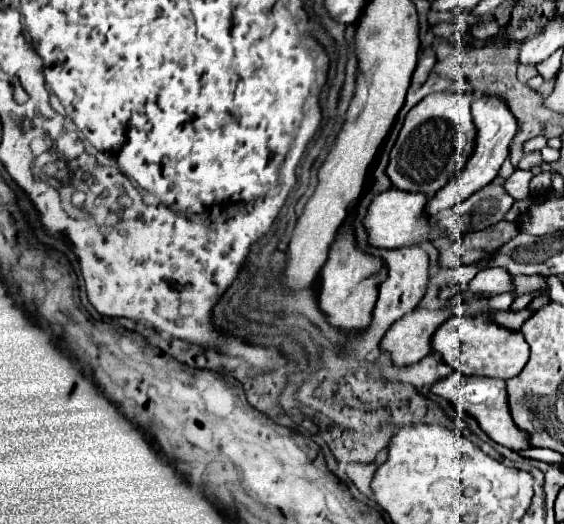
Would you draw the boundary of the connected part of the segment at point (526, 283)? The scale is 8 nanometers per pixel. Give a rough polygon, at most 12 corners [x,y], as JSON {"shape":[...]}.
{"shape":[[518,276],[514,296],[526,292],[548,294],[544,276]]}

